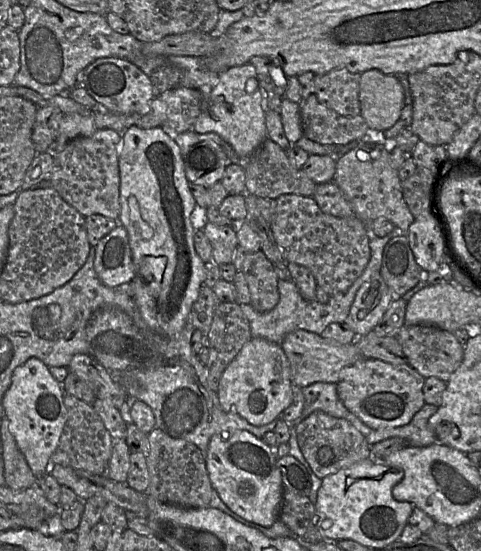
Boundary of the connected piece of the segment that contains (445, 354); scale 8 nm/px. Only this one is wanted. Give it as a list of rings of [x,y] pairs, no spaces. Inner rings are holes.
[[[429,324],[403,325],[396,335],[404,357],[424,378],[436,377],[447,382],[463,359],[463,345],[453,333]]]

